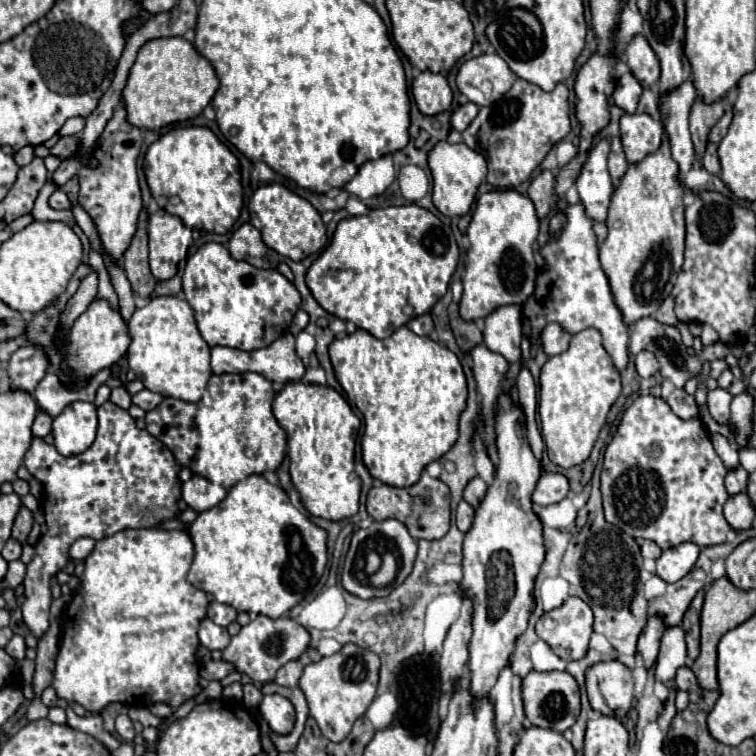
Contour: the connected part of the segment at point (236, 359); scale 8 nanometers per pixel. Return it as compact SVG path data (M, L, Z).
M286 332L278 340L274 340L270 346L254 350L254 352L214 346L212 348L212 374L226 374L226 372L258 372L258 374L262 374L270 382L288 384L288 382L298 382L304 376L306 366L300 360L300 356L296 354L294 336L290 332Z

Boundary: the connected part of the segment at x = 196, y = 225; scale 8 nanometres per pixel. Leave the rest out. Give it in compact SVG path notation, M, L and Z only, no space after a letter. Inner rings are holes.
M182 126L162 134L144 156L144 176L158 206L178 216L188 228L226 234L240 216L242 184L238 158L208 128Z

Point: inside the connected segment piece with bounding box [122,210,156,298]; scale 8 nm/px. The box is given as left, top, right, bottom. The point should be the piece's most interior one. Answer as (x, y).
(135, 262)

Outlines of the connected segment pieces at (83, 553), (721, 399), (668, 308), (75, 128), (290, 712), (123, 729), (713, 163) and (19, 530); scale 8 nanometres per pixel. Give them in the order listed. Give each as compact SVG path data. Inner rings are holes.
M78 538L78 540L76 540L72 546L70 546L68 558L76 560L76 556L80 556L80 560L84 560L84 558L86 558L86 556L92 552L94 544L96 544L96 540L94 540L94 538Z
M722 388L708 390L708 412L716 422L720 424L730 422L730 402L732 402L732 396L728 394L728 390L722 390Z
M668 296L662 304L660 304L660 308L658 308L658 312L656 312L656 320L660 320L660 324L670 324L670 326L678 326L678 318L676 318L676 312L674 312L674 298L672 296Z
M68 118L66 122L64 122L64 126L60 128L60 136L64 136L64 134L78 134L78 132L82 132L84 130L84 124L86 124L86 120L84 118Z
M280 694L264 696L264 700L260 704L260 714L276 734L288 734L296 720L294 706L290 704L290 700L286 700Z
M120 714L120 716L116 718L116 732L118 732L126 742L132 742L132 738L134 738L134 728L132 728L132 722L130 722L130 718L128 718L126 714Z
M708 144L706 154L704 154L704 160L702 160L704 168L706 168L712 176L718 176L718 174L720 174L720 162L718 162L716 150L718 150L718 144Z
M20 506L16 522L14 522L14 528L12 528L12 538L20 540L24 544L26 538L28 538L28 534L30 534L30 530L32 530L32 524L34 524L32 512L26 506Z

